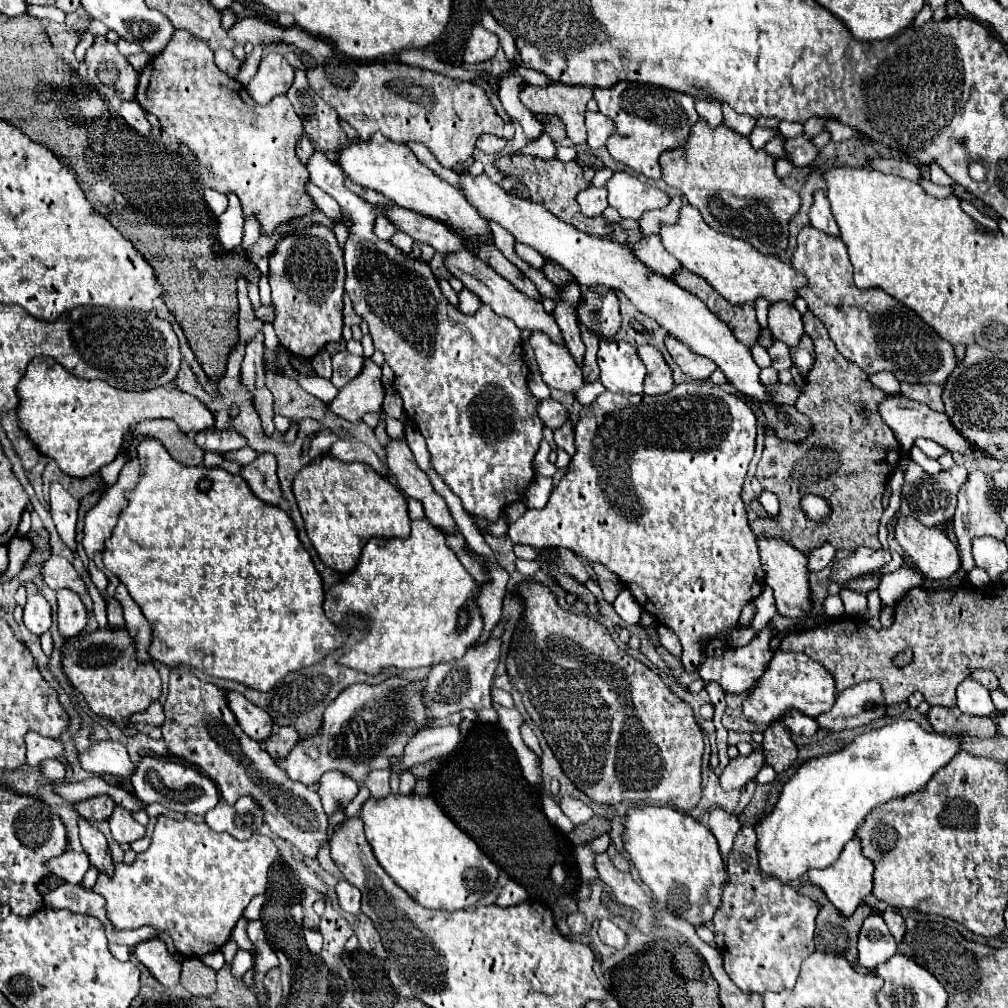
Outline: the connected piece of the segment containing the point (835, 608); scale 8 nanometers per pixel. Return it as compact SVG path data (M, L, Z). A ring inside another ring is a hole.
M838 594L828 596L828 598L822 602L822 612L824 612L826 616L830 616L830 618L840 618L840 616L844 616L844 604L842 604L840 596L838 596Z

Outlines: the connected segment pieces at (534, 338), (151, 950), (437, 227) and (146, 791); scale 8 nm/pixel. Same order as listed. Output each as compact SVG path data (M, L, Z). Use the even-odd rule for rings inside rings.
M538 330L532 332L528 344L532 346L542 378L550 388L558 388L562 392L576 392L584 386L582 370L580 366L576 366L574 358L564 346L556 346L546 334L540 334Z
M150 938L148 942L140 942L134 954L162 986L172 988L180 984L182 968L180 968L180 962L168 952L166 942L160 942L158 938Z
M390 204L382 210L402 232L412 236L416 242L430 244L436 252L446 254L448 250L460 250L464 248L464 238L460 234L452 234L444 222L436 222L436 218L428 218L422 214L416 214L412 210L398 208L396 204Z
M142 756L136 764L136 770L132 774L132 786L136 796L144 802L144 804L162 804L174 812L182 812L182 814L206 814L208 810L212 810L212 806L218 804L218 788L216 784L202 776L200 772L188 768L188 766L180 766L174 762L164 762L156 756Z

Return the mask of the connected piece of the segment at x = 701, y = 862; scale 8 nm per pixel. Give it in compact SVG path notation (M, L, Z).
M672 806L630 808L626 812L622 842L640 880L652 890L660 906L668 906L670 912L688 922L712 920L714 910L720 906L726 870L718 842L704 824Z

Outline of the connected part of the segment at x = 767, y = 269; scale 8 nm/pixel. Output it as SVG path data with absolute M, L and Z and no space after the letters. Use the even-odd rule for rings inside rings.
M688 202L682 204L678 220L674 224L662 224L658 234L664 248L668 248L668 252L676 260L680 260L684 268L702 276L732 304L754 302L758 296L764 296L770 304L778 300L794 302L794 298L798 296L796 290L806 286L806 278L798 274L790 264L784 264L776 256L758 252L750 242L744 242L730 234L716 232L702 220L700 212Z

